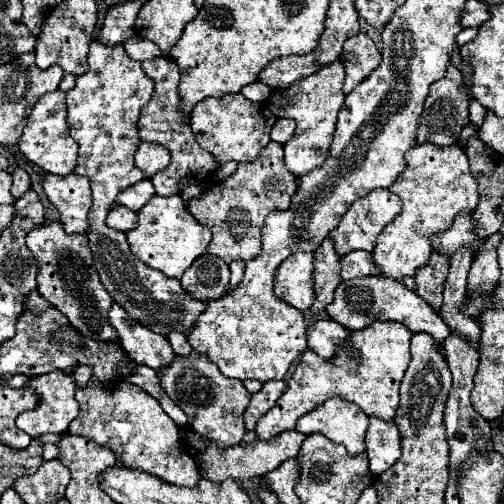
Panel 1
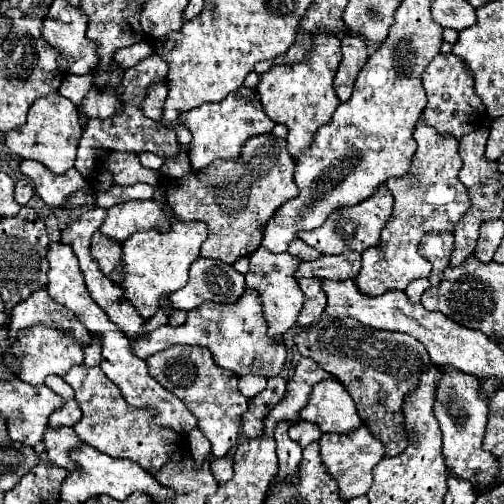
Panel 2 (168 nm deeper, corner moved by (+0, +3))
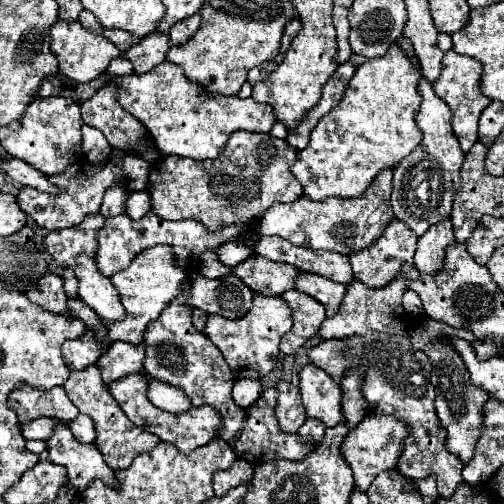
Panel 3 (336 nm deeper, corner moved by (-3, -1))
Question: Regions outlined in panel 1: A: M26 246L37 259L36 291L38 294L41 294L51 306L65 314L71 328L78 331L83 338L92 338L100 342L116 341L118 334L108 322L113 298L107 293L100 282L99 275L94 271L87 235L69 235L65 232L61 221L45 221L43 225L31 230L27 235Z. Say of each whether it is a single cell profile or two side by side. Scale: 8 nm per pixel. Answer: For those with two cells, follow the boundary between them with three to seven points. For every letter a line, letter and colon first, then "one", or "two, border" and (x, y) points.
A: one

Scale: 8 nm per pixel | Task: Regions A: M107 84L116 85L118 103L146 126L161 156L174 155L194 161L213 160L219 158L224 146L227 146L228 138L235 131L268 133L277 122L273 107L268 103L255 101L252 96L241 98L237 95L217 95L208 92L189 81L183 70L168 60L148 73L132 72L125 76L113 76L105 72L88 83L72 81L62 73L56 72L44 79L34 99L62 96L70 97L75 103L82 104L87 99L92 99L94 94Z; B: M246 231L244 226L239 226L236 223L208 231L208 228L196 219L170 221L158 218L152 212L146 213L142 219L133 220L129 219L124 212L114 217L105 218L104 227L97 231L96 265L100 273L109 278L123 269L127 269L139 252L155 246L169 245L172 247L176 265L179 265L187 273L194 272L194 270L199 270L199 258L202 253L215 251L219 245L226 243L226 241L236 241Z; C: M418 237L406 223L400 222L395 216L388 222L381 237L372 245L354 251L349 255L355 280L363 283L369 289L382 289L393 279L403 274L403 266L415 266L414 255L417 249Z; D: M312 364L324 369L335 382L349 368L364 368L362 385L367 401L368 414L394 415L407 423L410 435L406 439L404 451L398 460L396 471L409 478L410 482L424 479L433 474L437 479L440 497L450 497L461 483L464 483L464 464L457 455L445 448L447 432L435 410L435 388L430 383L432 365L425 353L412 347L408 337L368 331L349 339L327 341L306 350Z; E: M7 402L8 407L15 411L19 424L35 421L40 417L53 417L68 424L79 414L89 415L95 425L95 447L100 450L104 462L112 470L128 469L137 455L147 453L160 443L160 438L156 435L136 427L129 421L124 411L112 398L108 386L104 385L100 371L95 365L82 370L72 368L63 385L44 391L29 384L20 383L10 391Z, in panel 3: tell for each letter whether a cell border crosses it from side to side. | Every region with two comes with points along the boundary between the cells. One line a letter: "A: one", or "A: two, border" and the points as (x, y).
A: one
B: one
C: one
D: one
E: two, border (63, 385), (67, 397), (79, 413)

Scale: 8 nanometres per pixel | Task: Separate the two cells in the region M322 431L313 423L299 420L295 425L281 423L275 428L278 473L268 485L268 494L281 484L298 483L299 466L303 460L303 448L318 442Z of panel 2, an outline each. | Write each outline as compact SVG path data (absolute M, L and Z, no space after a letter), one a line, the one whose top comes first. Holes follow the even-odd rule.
M299 420L297 424L288 427L288 435L294 443L298 443L301 448L305 448L310 443L318 442L322 431L313 423Z
M281 423L274 431L278 473L268 485L268 494L274 493L274 489L277 489L281 484L298 483L299 466L303 460L303 448L289 438L288 427L290 427L288 423Z

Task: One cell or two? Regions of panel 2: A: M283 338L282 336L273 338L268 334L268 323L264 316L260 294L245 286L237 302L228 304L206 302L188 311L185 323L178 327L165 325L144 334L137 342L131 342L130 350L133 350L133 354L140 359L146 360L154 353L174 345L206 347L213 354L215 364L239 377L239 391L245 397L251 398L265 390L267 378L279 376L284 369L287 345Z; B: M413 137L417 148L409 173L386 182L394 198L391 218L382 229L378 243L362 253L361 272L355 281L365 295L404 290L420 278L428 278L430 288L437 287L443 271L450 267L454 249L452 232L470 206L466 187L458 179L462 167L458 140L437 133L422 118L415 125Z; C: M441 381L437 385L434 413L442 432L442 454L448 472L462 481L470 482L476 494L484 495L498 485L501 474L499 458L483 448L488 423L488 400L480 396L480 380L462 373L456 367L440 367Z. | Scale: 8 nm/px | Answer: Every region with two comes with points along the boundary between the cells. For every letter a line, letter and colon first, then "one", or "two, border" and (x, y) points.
A: two, border (239, 377), (252, 373), (266, 378)
B: two, border (451, 232), (430, 232), (421, 238), (418, 252), (431, 265), (428, 278)
C: one

